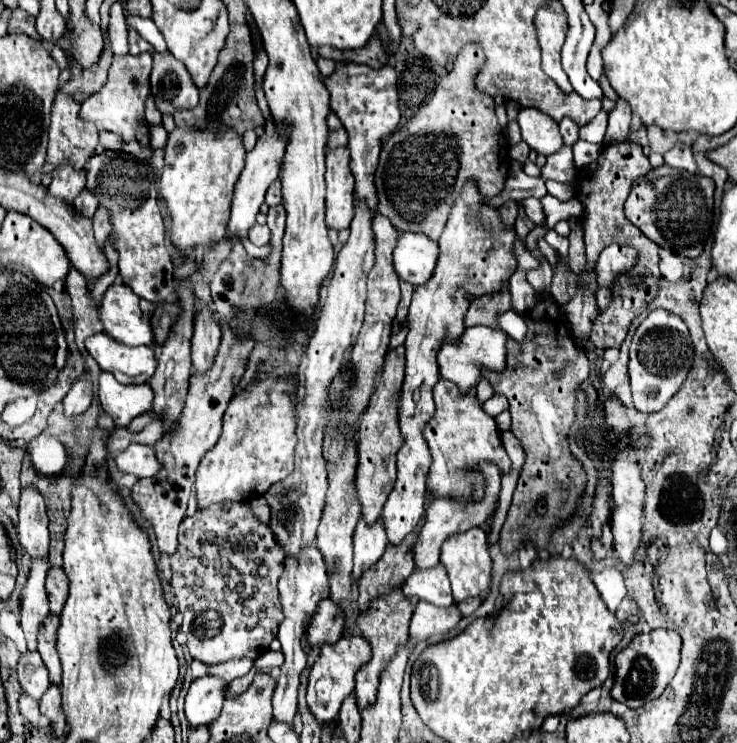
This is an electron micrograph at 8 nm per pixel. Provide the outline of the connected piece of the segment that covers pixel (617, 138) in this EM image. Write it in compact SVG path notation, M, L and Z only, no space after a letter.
M618 97L616 109L610 111L608 129L606 129L606 137L604 137L604 147L608 147L608 145L618 145L618 143L626 141L628 131L630 131L630 123L632 123L630 105L628 105L622 97Z

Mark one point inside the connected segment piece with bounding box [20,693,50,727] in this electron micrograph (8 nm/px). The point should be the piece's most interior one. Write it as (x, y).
(28, 707)

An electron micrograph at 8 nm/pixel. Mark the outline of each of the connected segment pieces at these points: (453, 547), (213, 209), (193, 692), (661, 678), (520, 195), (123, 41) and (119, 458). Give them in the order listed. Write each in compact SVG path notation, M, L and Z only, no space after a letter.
M472 527L468 531L464 531L462 535L452 535L450 539L446 539L446 543L442 545L440 561L446 565L456 603L460 603L466 597L484 595L484 591L490 587L492 559L490 559L490 553L488 553L486 531L482 527Z
M174 127L164 147L164 171L160 175L160 197L170 215L170 241L178 249L212 245L226 237L234 185L244 167L242 137L234 131L192 131Z
M204 675L192 681L186 695L186 717L192 727L212 723L226 699L228 683L214 675Z
M654 629L650 633L640 633L632 639L632 643L622 649L616 659L616 677L612 687L612 697L628 707L640 707L646 701L652 701L662 695L664 687L674 677L680 663L680 635L668 629Z
M514 161L512 163L512 177L508 177L506 181L506 187L504 191L498 195L498 197L492 197L492 199L486 199L488 203L492 203L494 207L500 207L506 199L526 199L526 197L536 197L536 199L542 199L546 195L546 185L544 185L544 179L536 179L536 177L528 177L522 169L520 169L520 163Z
M122 1L112 3L110 7L110 47L114 55L126 55L128 53L128 29L126 29L126 17L122 9Z
M132 443L126 451L122 451L122 455L116 455L116 465L122 473L136 477L152 477L162 467L154 455L154 449L138 443Z

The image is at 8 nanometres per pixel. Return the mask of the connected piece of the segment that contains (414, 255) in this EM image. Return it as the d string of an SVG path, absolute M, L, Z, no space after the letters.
M404 233L394 249L394 269L400 279L414 287L426 283L434 273L438 243L422 233Z

